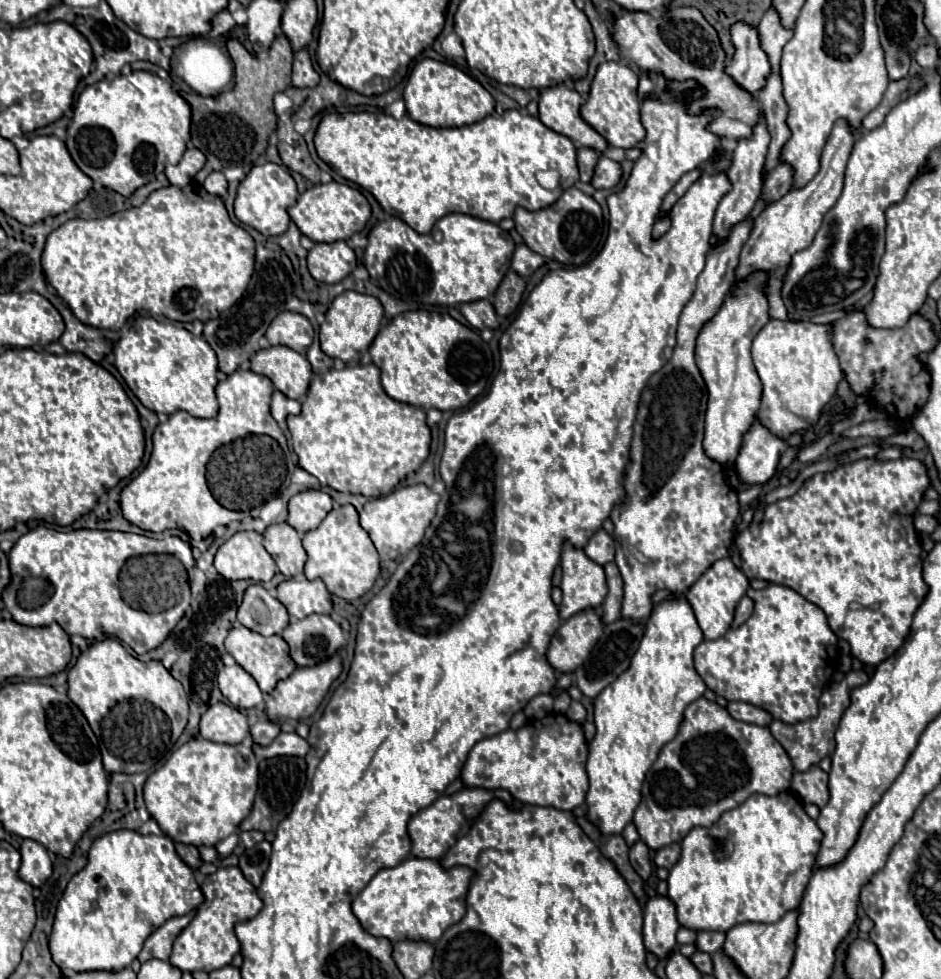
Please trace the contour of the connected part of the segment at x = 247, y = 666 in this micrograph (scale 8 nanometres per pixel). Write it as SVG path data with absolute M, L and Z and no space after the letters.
M233 627L225 639L225 647L233 655L233 659L257 681L257 685L263 693L271 693L275 689L275 683L287 679L297 669L295 663L291 663L291 655L287 651L287 641L281 635L263 637L247 627Z

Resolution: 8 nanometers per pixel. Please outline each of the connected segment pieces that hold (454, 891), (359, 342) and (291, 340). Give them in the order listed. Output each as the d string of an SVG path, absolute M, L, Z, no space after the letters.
M415 859L399 863L391 869L381 869L369 885L353 899L351 911L361 927L375 937L397 941L427 941L435 943L447 927L465 915L465 895L473 871L467 867L443 869L437 861Z
M345 291L339 297L335 297L329 311L325 313L325 321L321 323L321 331L319 331L321 349L329 357L339 357L345 363L357 363L361 355L369 349L373 337L377 335L381 319L383 319L383 307L379 299L357 291Z
M283 311L271 321L265 337L271 345L285 345L303 355L313 341L313 327L307 317L293 311Z

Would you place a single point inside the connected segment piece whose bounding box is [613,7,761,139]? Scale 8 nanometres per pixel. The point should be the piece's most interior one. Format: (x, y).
(680, 44)

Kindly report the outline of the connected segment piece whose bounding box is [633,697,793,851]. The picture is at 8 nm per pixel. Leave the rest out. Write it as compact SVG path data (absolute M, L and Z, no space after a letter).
M705 697L693 701L685 713L683 721L679 725L679 731L675 739L671 739L659 753L657 761L647 771L643 789L641 789L641 803L635 811L633 823L639 831L641 841L657 851L671 843L681 843L687 833L693 827L711 827L721 813L739 807L747 797L759 793L759 795L777 795L785 791L791 783L793 767L789 761L789 755L785 749L773 739L767 727L743 723L737 719L731 719L725 707L717 705L715 701L707 701Z

